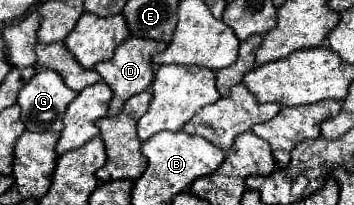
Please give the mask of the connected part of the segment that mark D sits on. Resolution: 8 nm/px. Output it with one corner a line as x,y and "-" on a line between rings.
131,35
127,41
123,41
117,49
115,49
115,55
113,59
109,61
103,61
99,65
95,65
95,71
103,77
103,81
113,89
113,99
109,103
109,113
111,117
115,117
117,113
121,113
123,105
127,99
131,99
133,95
141,93
141,91
147,91
153,77
155,77
155,71
153,71
153,55
155,53
161,53
163,49
167,47
165,41
155,41
155,39
141,39
141,37
135,37

